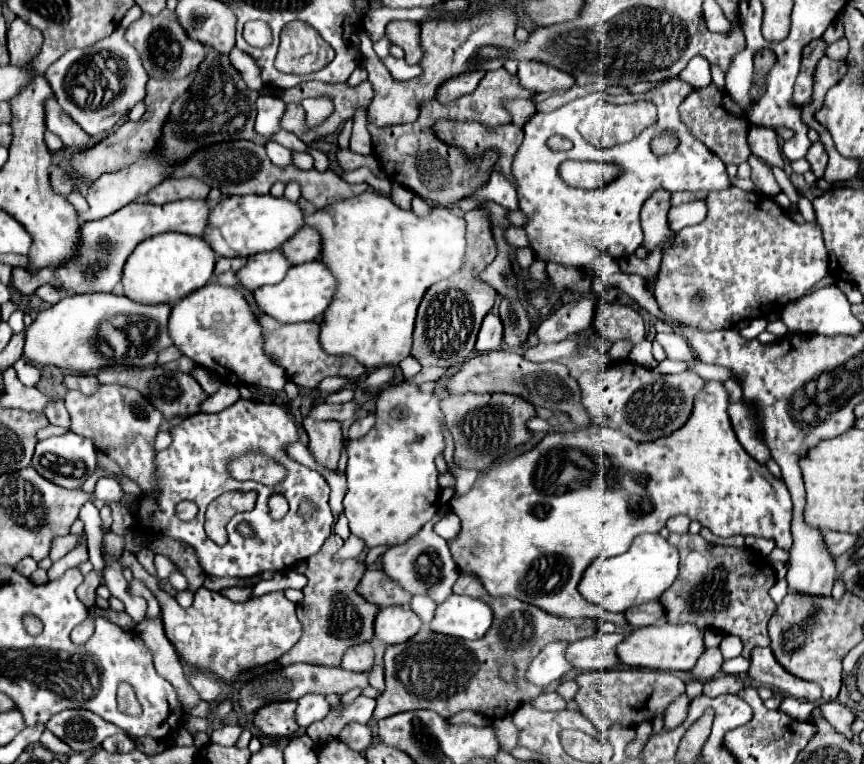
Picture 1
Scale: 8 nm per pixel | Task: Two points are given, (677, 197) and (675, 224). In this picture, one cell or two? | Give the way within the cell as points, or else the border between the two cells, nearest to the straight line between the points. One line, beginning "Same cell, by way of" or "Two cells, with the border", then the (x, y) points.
Two cells, with the border (671, 207), (676, 207), (680, 204), (691, 202), (692, 200), (705, 199)

